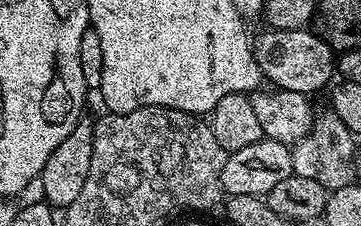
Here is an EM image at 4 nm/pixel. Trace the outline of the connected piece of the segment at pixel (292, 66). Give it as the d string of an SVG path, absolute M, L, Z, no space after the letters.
M266 29L259 39L255 38L252 43L256 65L260 65L263 80L275 88L300 93L301 95L313 96L313 91L318 91L330 78L336 75L336 52L333 47L320 38L313 30L303 29L301 31L275 31Z

